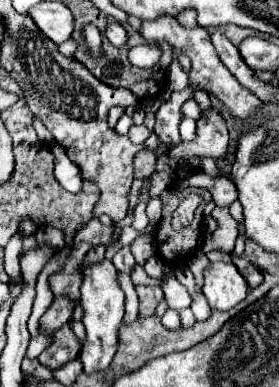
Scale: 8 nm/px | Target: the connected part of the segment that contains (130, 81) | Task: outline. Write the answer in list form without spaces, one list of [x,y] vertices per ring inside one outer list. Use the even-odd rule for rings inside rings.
[[[129,31],[129,43],[125,43],[123,47],[113,47],[113,45],[103,37],[105,55],[103,55],[99,61],[91,61],[85,53],[75,53],[73,59],[77,59],[79,63],[83,63],[99,81],[103,81],[103,83],[107,83],[107,85],[111,85],[111,87],[127,87],[127,89],[131,89],[139,99],[143,99],[143,97],[157,97],[157,95],[165,89],[161,83],[165,81],[165,69],[167,69],[169,63],[171,63],[171,47],[169,47],[169,45],[161,45],[161,61],[159,61],[155,67],[151,67],[151,69],[141,69],[141,67],[131,65],[129,57],[127,57],[129,49],[135,47],[135,45],[139,45],[139,43],[145,43],[145,41],[143,41],[143,37],[137,35],[137,31]]]

